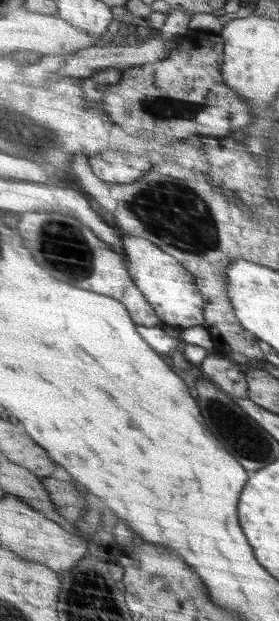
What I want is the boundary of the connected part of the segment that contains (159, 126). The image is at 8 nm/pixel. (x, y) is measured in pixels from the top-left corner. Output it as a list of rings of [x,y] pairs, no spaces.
[[[221,34],[216,38],[210,36],[202,48],[192,48],[190,44],[186,44],[186,50],[182,50],[182,46],[174,48],[170,58],[132,67],[123,72],[122,79],[116,84],[106,86],[105,112],[128,134],[155,140],[163,146],[196,134],[234,140],[256,122],[257,116],[251,104],[226,82],[223,75],[225,61],[225,40]]]

